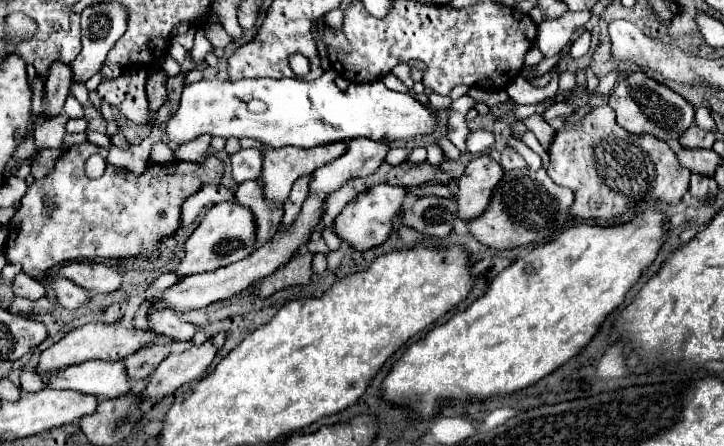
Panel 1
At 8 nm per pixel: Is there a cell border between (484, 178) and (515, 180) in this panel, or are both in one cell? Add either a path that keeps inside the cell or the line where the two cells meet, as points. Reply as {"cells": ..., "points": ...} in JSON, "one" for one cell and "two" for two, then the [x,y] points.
{"cells":"two","points":[[465,222],[479,219],[484,215],[487,206],[490,204],[490,199],[493,197],[493,192],[503,177],[503,172]]}

